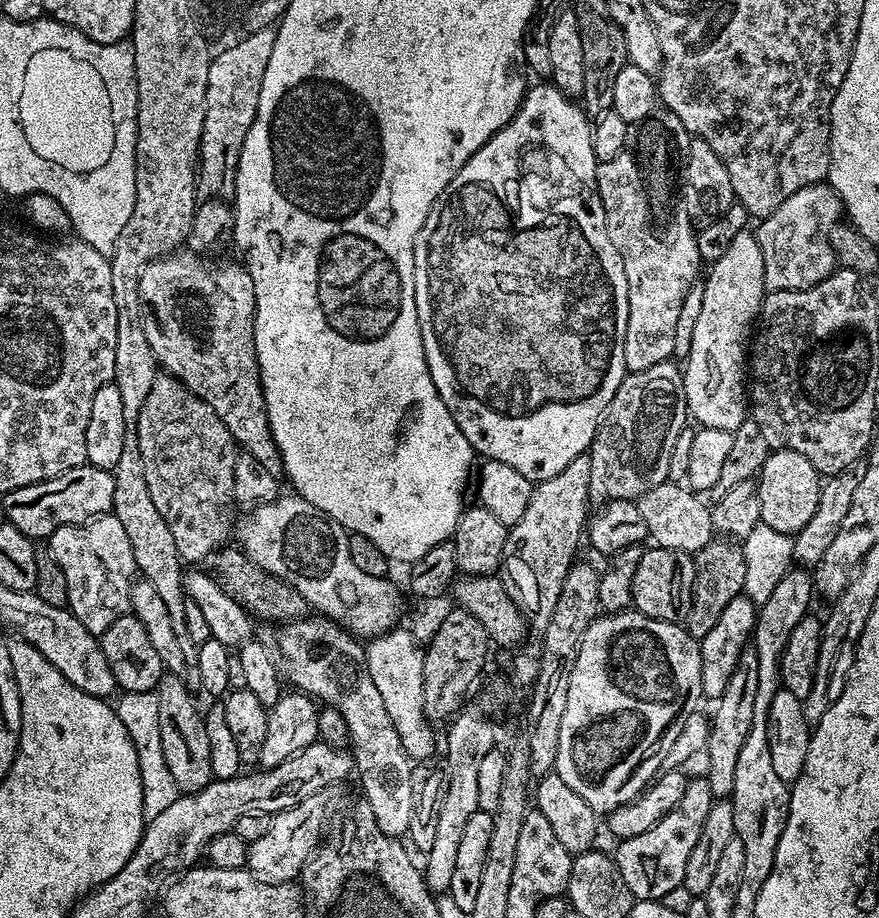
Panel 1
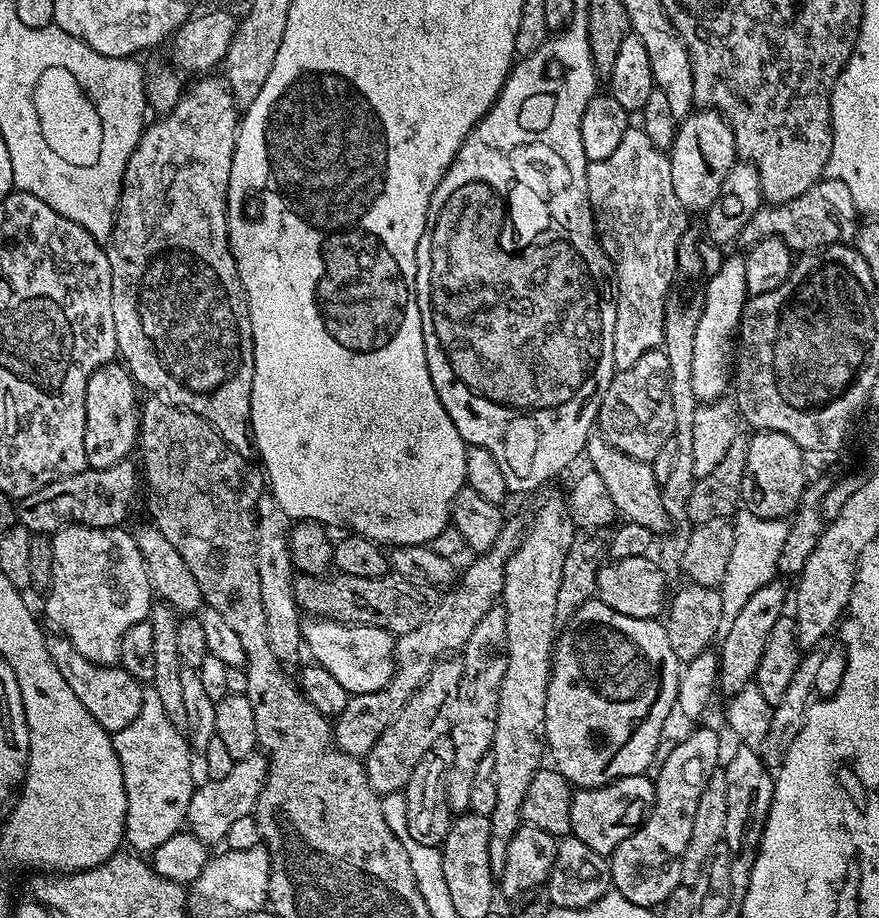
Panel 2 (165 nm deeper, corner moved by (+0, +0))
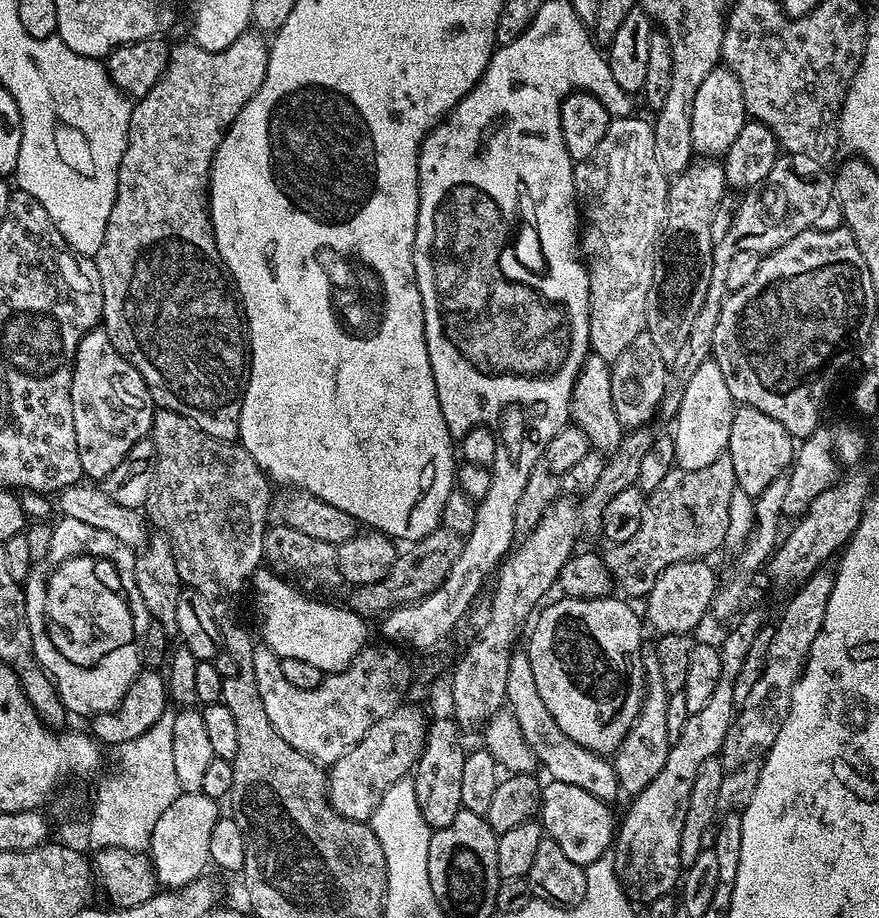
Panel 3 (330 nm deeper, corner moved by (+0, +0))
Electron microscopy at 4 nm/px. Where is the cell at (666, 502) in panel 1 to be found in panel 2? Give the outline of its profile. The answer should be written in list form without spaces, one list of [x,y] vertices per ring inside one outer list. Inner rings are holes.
[[[593,434],[588,437],[586,457],[590,463],[591,471],[597,472],[602,477],[606,491],[614,502],[617,513],[627,522],[638,522],[638,526],[646,526],[654,534],[669,531],[669,521],[663,506],[661,484],[654,478],[651,463],[638,458],[630,458],[618,449],[610,447],[603,436]]]

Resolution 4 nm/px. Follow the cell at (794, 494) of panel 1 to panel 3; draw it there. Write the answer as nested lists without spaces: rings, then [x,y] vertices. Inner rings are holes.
[[[737,407],[732,414],[728,453],[734,462],[736,486],[755,498],[763,494],[770,482],[779,481],[792,467],[794,437],[774,418],[757,408]]]

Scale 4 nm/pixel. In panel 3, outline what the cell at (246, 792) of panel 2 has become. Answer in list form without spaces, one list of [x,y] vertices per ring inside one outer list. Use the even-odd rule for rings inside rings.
[[[181,792],[177,800],[170,802],[162,818],[158,818],[150,845],[150,859],[157,881],[165,889],[185,888],[205,875],[204,867],[210,864],[210,834],[214,831],[214,822],[218,822],[222,815],[220,807],[204,792]]]

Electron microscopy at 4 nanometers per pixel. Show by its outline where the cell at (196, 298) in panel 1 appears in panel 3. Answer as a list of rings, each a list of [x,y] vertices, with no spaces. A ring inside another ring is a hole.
[[[245,30],[244,33],[238,37],[232,45],[226,50],[218,50],[217,52],[207,52],[202,50],[194,42],[187,42],[188,44],[172,44],[168,54],[168,65],[162,75],[160,81],[156,83],[150,90],[150,94],[139,97],[132,105],[132,117],[130,118],[130,126],[128,127],[128,149],[122,154],[122,162],[118,170],[118,182],[116,183],[116,201],[110,210],[110,218],[106,222],[106,234],[102,238],[102,246],[96,251],[94,257],[96,261],[96,269],[100,275],[102,282],[102,298],[104,299],[104,319],[102,321],[103,327],[106,329],[108,337],[112,340],[112,345],[124,355],[135,368],[142,374],[142,378],[146,382],[146,386],[152,395],[152,403],[157,409],[168,408],[171,412],[176,412],[179,416],[185,416],[191,424],[197,424],[199,428],[206,434],[210,434],[219,440],[226,440],[229,442],[235,441],[240,434],[240,403],[244,401],[244,387],[248,385],[250,379],[250,345],[246,339],[246,321],[244,319],[244,310],[240,297],[236,290],[236,284],[232,281],[232,276],[228,273],[228,268],[224,264],[222,254],[216,245],[214,238],[214,230],[212,229],[212,217],[208,214],[208,178],[212,174],[212,159],[216,156],[217,150],[220,148],[220,143],[224,141],[224,136],[228,132],[231,124],[235,123],[238,114],[246,106],[246,102],[250,98],[254,98],[254,94],[262,86],[262,82],[266,78],[266,70],[268,69],[268,53],[270,51],[270,44],[267,39],[259,31]]]

